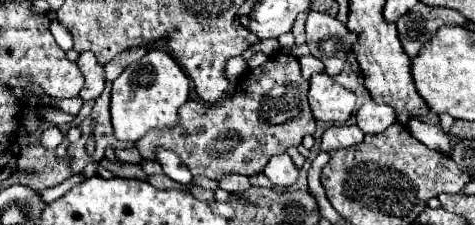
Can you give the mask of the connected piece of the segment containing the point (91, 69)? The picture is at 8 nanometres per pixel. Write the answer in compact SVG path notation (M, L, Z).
M82 53L80 59L78 59L78 67L82 71L82 75L86 77L86 83L80 91L80 97L84 101L90 101L90 99L98 99L100 93L104 91L104 67L96 61L96 57L92 53Z

